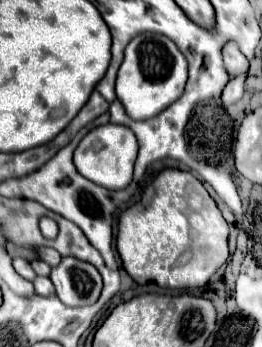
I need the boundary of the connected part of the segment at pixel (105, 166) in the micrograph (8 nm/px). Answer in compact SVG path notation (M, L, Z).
M103 124L93 128L77 146L73 154L73 162L77 170L91 182L105 186L107 190L127 188L133 180L133 164L137 158L137 138L127 126L119 124Z

